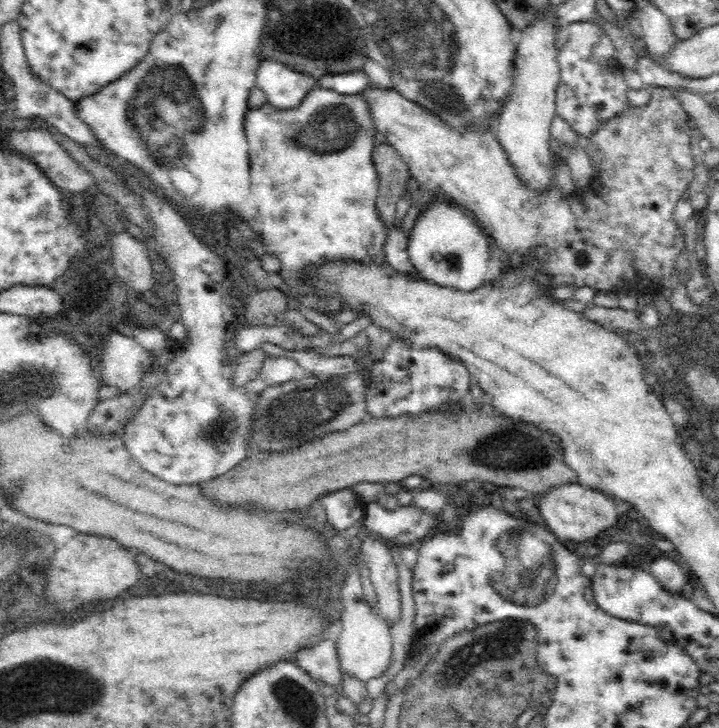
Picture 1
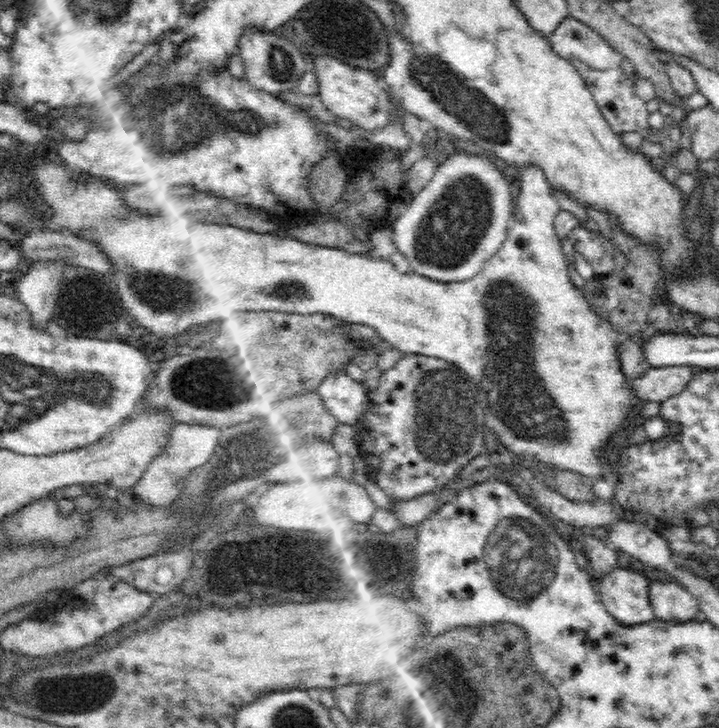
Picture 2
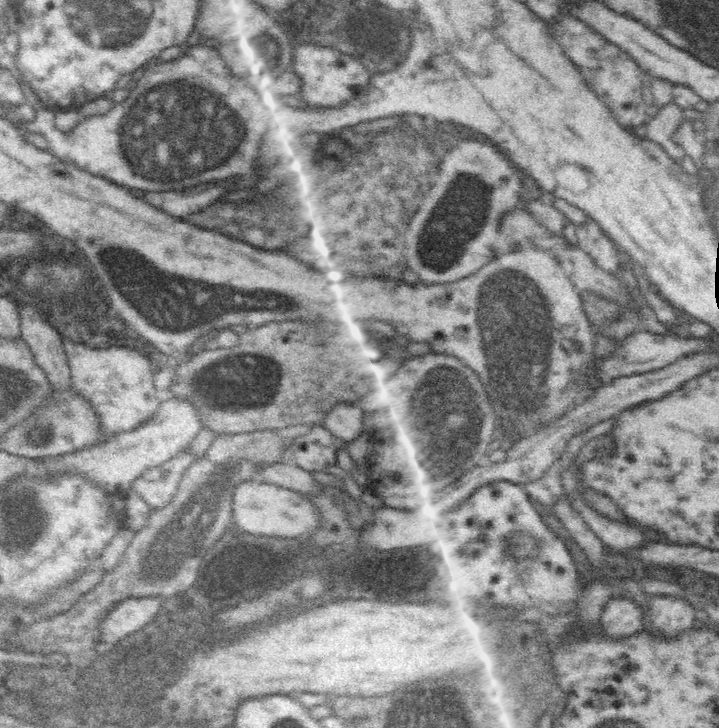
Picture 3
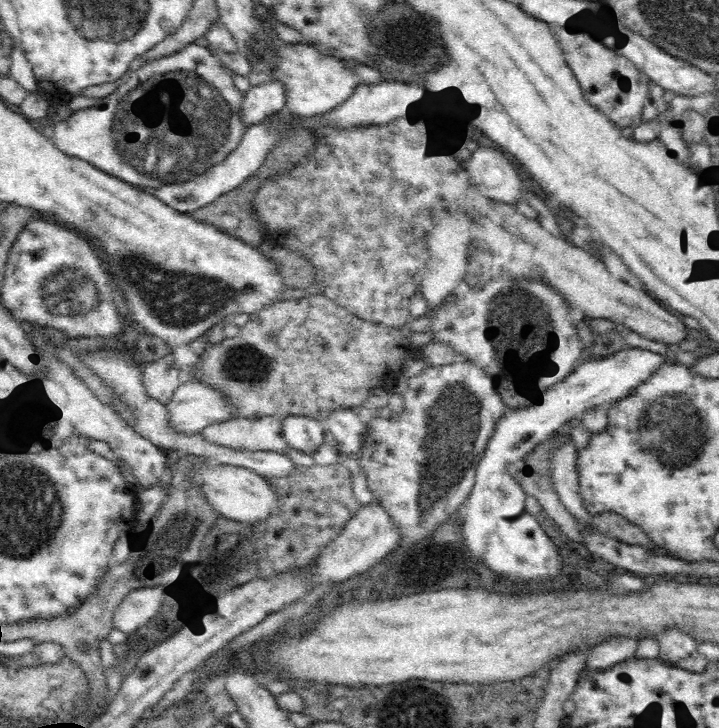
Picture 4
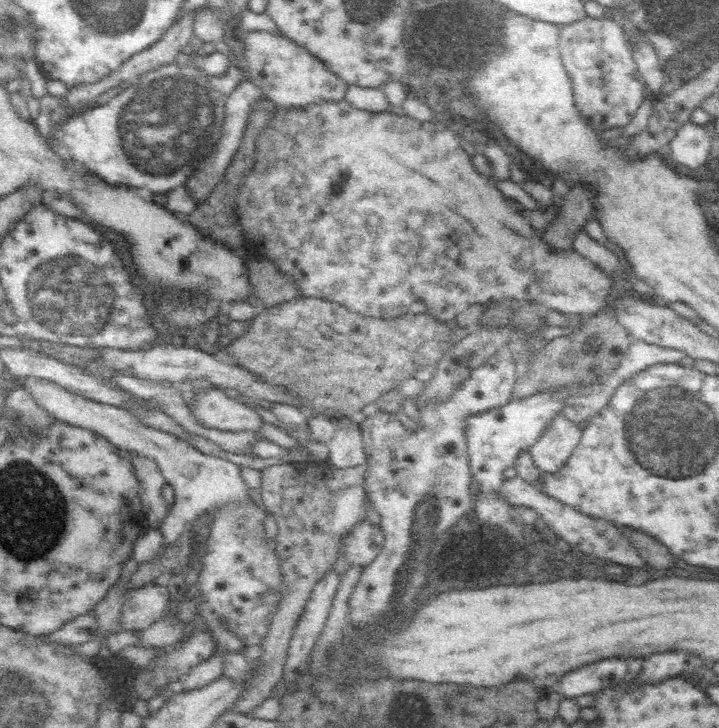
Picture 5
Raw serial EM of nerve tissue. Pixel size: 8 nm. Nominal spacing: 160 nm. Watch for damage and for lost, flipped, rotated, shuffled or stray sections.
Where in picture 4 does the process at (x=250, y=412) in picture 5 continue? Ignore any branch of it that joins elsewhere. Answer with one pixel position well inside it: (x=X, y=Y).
(x=196, y=405)

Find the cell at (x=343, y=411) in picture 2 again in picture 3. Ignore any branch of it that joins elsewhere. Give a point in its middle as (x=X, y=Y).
(x=345, y=424)

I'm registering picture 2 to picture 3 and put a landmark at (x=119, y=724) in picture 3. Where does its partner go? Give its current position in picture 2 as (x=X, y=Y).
(x=119, y=721)

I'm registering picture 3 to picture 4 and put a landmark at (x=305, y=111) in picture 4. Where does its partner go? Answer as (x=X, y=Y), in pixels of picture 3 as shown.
(x=301, y=104)

